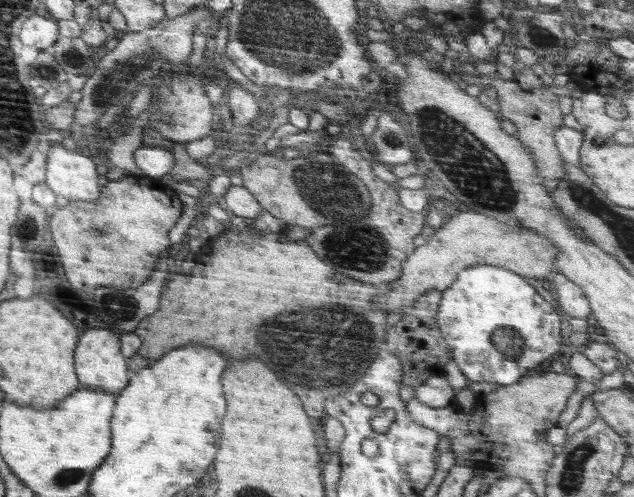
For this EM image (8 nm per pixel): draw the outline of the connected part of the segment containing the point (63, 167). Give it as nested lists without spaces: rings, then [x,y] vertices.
[[[63,146],[51,148],[45,170],[47,186],[69,201],[95,202],[101,196],[101,186],[97,183],[99,176],[93,158],[79,154],[79,148],[71,152]]]

